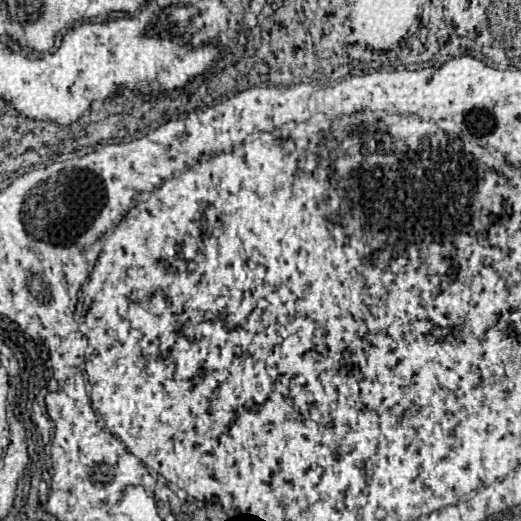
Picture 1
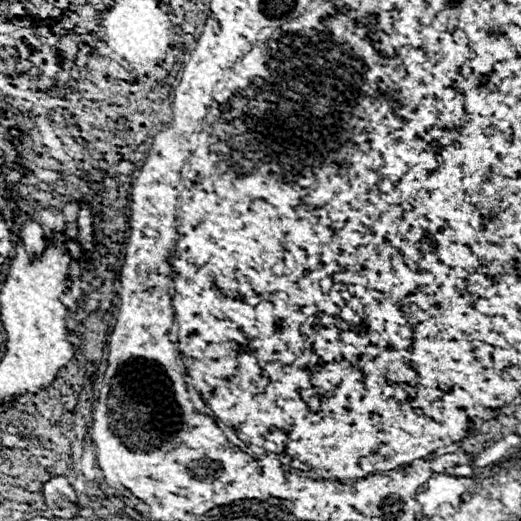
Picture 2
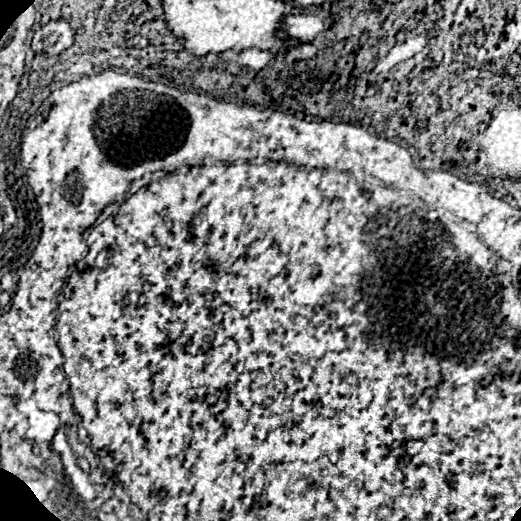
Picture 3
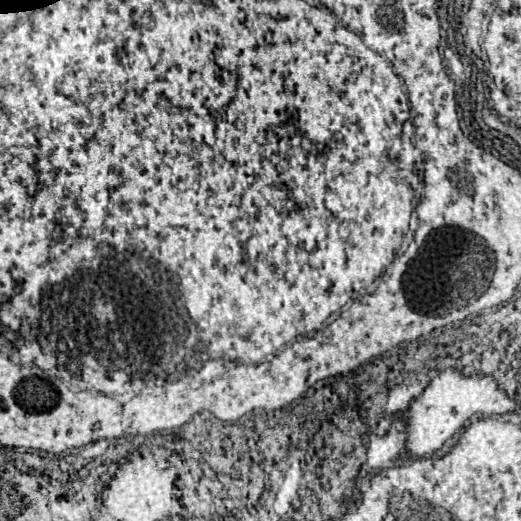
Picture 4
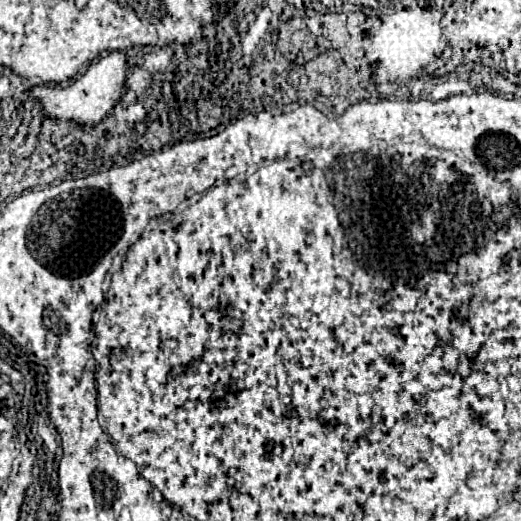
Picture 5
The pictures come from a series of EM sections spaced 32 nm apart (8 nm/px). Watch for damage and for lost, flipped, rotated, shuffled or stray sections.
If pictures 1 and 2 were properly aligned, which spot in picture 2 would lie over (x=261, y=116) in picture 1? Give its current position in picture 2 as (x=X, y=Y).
(x=163, y=189)

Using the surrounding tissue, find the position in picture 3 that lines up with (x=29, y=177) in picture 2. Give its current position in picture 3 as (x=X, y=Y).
(x=374, y=24)

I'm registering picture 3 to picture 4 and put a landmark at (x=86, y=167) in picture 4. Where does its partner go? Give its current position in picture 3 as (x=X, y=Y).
(x=360, y=432)

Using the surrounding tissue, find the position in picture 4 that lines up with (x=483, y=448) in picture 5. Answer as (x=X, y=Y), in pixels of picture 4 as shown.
(x=20, y=96)

